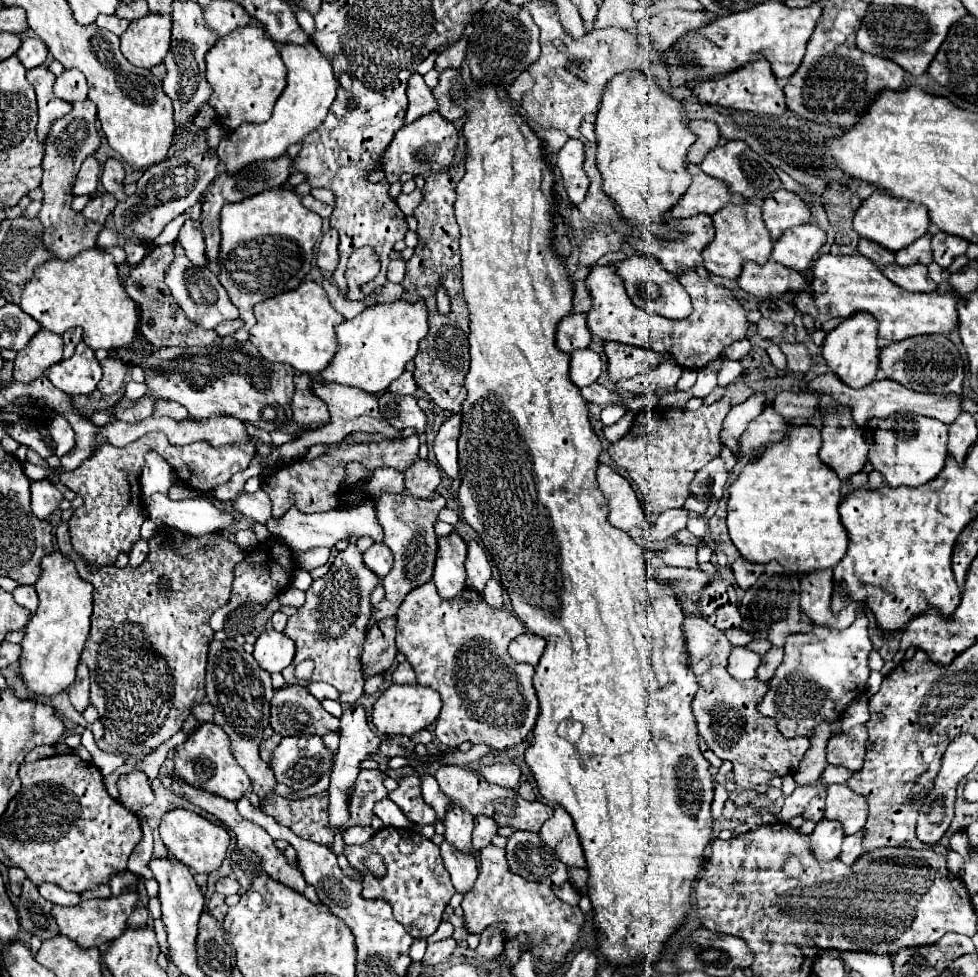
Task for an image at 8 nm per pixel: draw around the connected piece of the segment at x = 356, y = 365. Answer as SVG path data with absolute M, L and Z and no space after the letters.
M405 300L393 304L377 304L365 308L359 316L345 320L337 326L337 354L317 378L325 384L345 384L355 386L367 394L377 394L387 390L387 386L397 380L405 364L415 358L419 340L427 334L427 308L425 302L409 304Z

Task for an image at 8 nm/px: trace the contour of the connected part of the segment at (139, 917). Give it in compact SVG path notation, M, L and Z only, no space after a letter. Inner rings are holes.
M137 902L137 908L135 908L133 916L131 916L129 922L127 922L129 928L141 928L141 926L147 924L147 920L149 920L149 910L145 908L143 902Z

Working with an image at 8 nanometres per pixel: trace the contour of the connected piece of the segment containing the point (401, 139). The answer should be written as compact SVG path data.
M431 112L397 130L397 134L393 136L393 142L389 144L389 150L383 154L379 162L379 168L385 172L387 182L393 184L403 172L409 172L413 176L441 172L443 168L451 166L455 150L457 150L457 130L453 122L441 118L439 112Z

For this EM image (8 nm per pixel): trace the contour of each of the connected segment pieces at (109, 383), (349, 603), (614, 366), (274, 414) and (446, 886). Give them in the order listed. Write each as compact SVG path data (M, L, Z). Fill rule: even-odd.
M109 356L109 358L101 360L101 368L103 368L103 378L97 384L97 390L101 394L115 394L123 386L127 366L119 358Z
M355 538L349 540L349 548L345 552L337 554L337 558L331 562L331 568L329 568L327 576L323 576L323 578L313 582L313 586L307 590L307 602L289 618L289 622L287 622L285 630L283 630L283 634L289 636L297 646L293 662L281 672L287 684L297 684L299 682L301 686L307 686L309 680L297 680L293 670L295 670L295 666L299 662L313 660L315 662L315 670L313 670L313 676L311 676L313 682L327 682L327 684L335 686L337 692L339 692L339 700L345 702L345 704L355 704L363 696L365 678L361 674L361 660L359 658L361 658L361 646L363 646L363 640L365 640L367 624L369 624L369 618L371 618L369 594L377 586L377 582L379 582L377 574L373 574L363 564L361 552L355 548Z
M603 342L603 352L607 354L607 372L613 382L633 378L659 364L659 356L641 346Z
M233 336L217 338L213 346L205 348L159 348L153 352L147 360L143 360L145 370L145 384L149 388L149 394L137 400L133 408L123 408L119 404L113 406L113 416L121 422L139 422L153 414L153 406L157 400L171 400L179 402L187 408L189 416L193 420L207 420L217 414L229 414L233 418L239 418L241 422L249 422L259 430L287 430L291 420L291 396L293 396L293 376L295 370L289 364L279 362L267 362L259 356L259 350L251 342L237 342Z
M381 828L369 842L361 846L345 846L345 856L349 860L349 866L363 876L363 898L387 900L393 906L397 922L401 922L413 938L427 938L437 930L441 914L455 894L449 872L445 870L439 856L439 846L435 846L429 838L421 836L415 830ZM369 854L379 854L385 860L385 878L377 880L367 872L367 868L363 866L363 858Z

